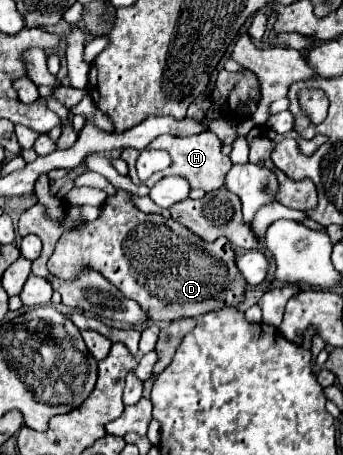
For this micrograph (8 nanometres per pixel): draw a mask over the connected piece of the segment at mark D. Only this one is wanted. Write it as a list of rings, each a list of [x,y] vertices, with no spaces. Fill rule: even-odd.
[[[119,191],[109,197],[97,221],[83,225],[81,229],[67,231],[55,243],[55,251],[47,261],[47,269],[61,279],[75,279],[83,267],[93,267],[101,271],[105,279],[109,279],[127,299],[133,299],[141,305],[147,319],[151,321],[173,321],[179,317],[199,317],[203,313],[211,313],[221,307],[239,305],[245,299],[247,281],[235,263],[235,251],[231,249],[225,237],[215,239],[213,243],[203,241],[195,233],[191,233],[185,225],[167,219],[157,213],[143,213],[131,201],[129,193]]]

